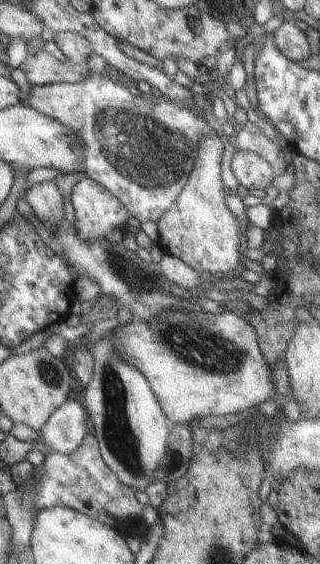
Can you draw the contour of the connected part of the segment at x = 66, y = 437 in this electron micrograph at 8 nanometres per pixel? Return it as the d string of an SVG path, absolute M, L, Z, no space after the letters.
M69 399L51 414L38 431L49 452L72 453L87 436L87 411L81 402Z

